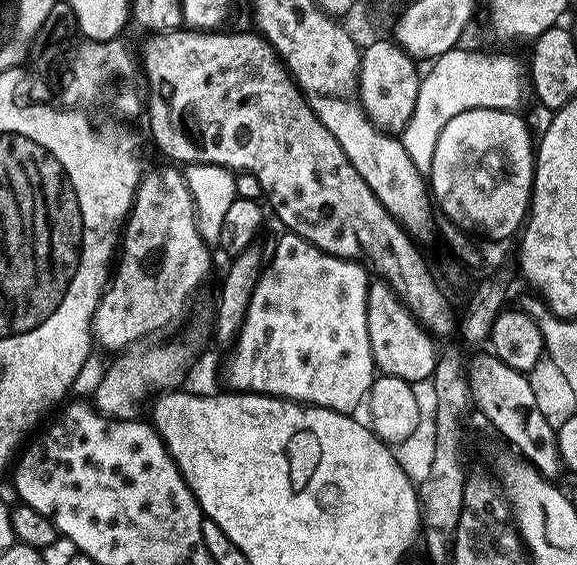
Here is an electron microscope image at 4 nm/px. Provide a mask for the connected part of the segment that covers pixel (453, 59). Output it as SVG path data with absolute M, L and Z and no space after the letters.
M453 48L434 58L431 69L427 73L424 72L421 78L412 117L399 133L401 144L422 177L429 174L438 135L451 117L472 108L518 110L523 99L523 87L525 85L526 88L527 85L523 63L513 57L505 59L501 53L493 59L485 53L463 48Z

